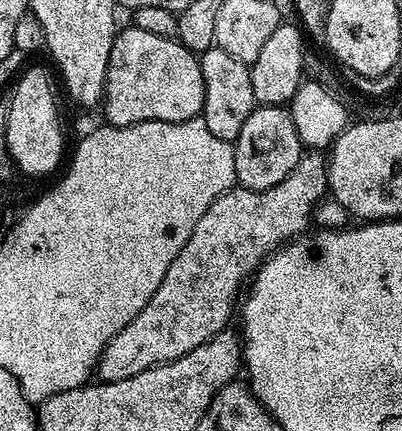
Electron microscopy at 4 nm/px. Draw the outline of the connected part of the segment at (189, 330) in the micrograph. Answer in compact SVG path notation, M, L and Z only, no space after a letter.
M304 153L298 165L290 169L286 181L278 181L278 185L265 191L251 191L237 185L218 197L202 213L202 221L194 225L190 241L182 245L182 253L166 269L158 293L146 301L142 313L126 329L108 342L96 363L95 374L105 383L126 381L126 377L134 377L160 363L174 361L190 353L190 349L198 349L198 345L225 330L245 284L269 255L309 230L316 204L328 194L325 156Z

